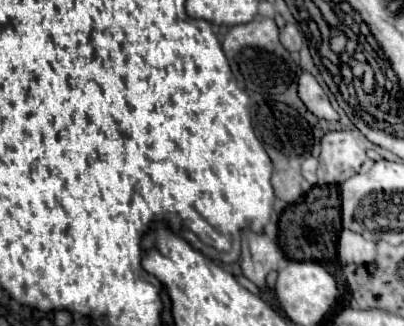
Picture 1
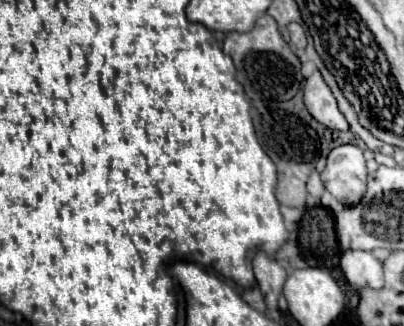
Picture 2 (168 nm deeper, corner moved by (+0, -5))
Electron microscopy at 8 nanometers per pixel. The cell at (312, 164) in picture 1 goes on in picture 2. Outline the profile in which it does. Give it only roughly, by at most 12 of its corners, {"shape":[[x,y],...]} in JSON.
{"shape":[[311,174],[307,190],[313,198],[321,198],[323,182],[319,174]]}

